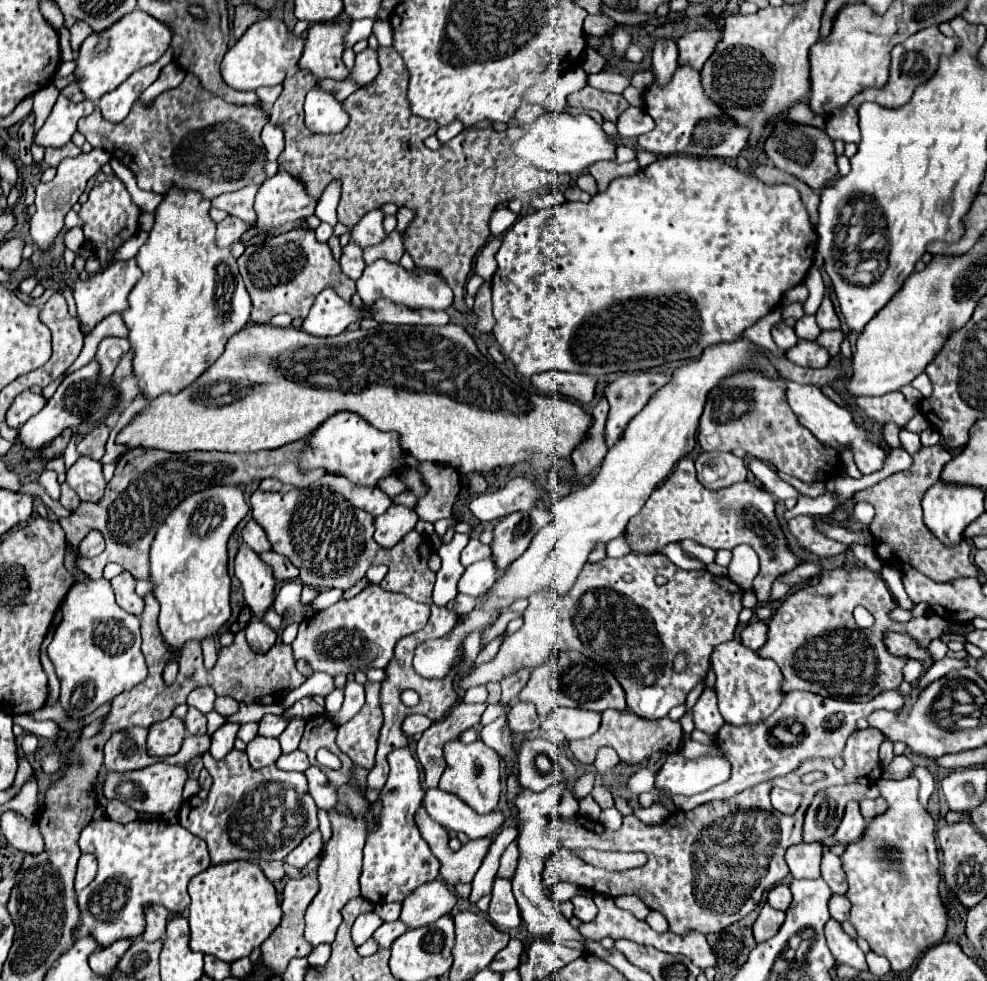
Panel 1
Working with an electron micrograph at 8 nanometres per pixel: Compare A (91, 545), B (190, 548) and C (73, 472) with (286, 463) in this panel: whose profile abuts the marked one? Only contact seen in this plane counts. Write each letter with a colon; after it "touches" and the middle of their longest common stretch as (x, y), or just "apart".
A: touches (85, 536)
B: touches (169, 514)
C: touches (98, 499)

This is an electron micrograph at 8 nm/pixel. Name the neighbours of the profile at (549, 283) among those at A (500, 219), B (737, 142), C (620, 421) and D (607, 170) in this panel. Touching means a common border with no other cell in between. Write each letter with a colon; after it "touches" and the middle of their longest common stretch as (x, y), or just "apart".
A: touches (508, 227)
B: touches (694, 156)
C: touches (639, 370)
D: touches (618, 177)

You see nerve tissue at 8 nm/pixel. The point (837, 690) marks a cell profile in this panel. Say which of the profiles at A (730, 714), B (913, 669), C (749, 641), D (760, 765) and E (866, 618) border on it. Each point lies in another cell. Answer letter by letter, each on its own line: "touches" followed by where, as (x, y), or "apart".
A: touches (778, 666)
B: touches (903, 668)
C: touches (766, 637)
D: touches (841, 699)
E: touches (869, 611)

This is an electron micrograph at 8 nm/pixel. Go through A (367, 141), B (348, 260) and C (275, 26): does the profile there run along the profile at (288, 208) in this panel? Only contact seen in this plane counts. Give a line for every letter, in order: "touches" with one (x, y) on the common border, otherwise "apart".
A: touches (301, 183)
B: apart
C: apart

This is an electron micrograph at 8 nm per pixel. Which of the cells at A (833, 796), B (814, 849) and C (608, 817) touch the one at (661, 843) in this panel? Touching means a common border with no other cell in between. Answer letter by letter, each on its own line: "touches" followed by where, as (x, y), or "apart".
A: touches (838, 785)
B: touches (785, 858)
C: touches (609, 828)

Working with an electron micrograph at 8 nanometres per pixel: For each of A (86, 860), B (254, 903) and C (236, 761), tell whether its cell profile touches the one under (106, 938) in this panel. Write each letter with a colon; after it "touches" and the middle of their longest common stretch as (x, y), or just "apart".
A: touches (96, 869)
B: touches (189, 880)
C: touches (200, 838)

